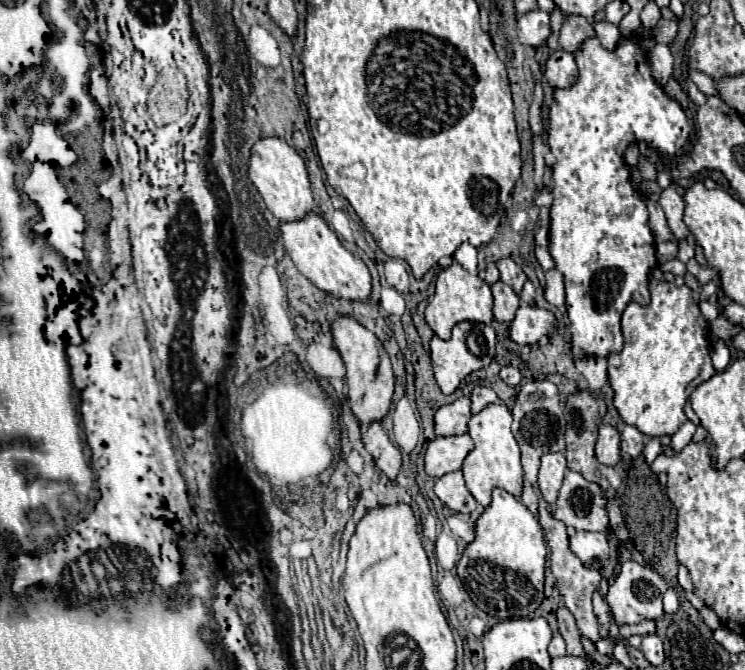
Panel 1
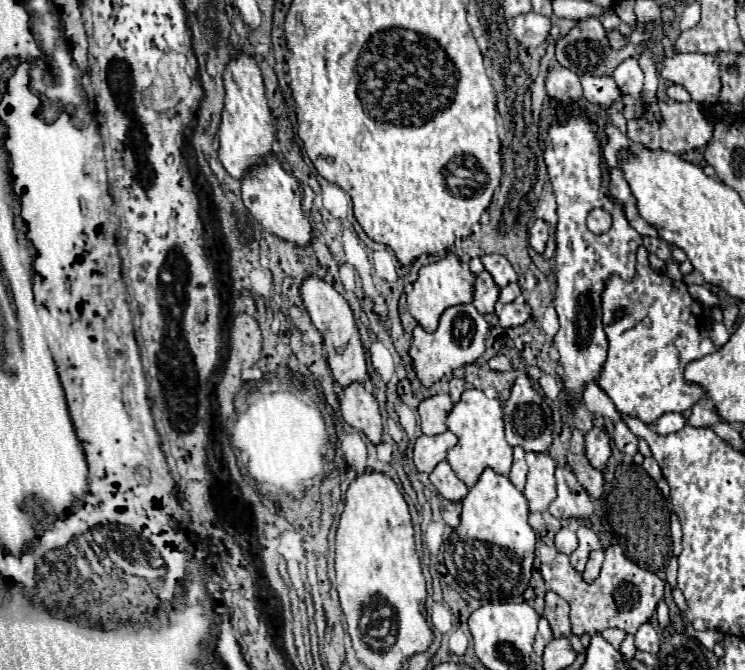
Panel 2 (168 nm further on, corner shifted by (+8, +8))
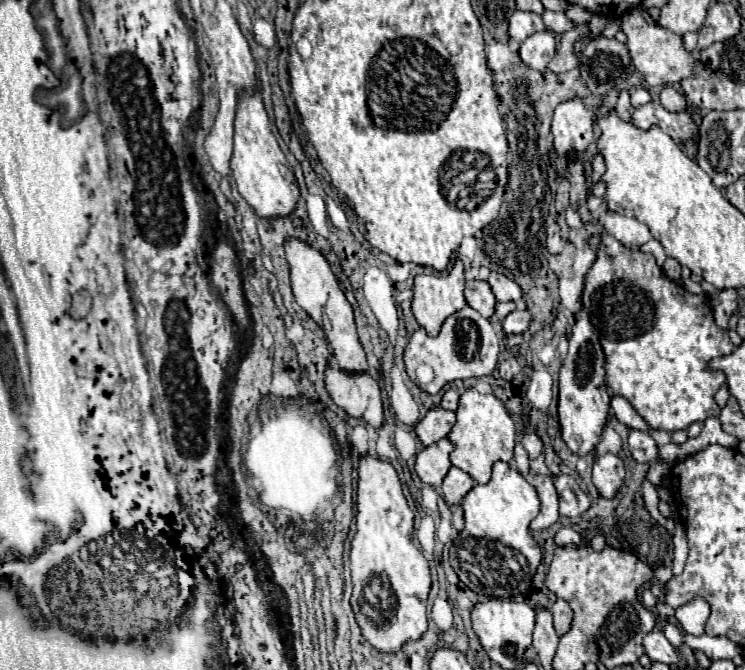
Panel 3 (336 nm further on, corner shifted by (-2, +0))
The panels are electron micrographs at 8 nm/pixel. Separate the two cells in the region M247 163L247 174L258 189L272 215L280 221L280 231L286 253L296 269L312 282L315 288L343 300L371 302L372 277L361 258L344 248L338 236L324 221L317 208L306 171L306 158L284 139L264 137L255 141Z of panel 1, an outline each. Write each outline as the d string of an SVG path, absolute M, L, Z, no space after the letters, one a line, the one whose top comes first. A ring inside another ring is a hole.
M264 137L260 141L255 141L250 153L247 174L253 186L258 189L259 196L262 196L264 203L278 221L295 222L318 212L306 171L306 158L298 156L301 154L300 150L292 148L284 139Z
M319 212L295 222L280 223L282 241L296 269L312 282L315 288L343 300L371 302L372 277L361 258L344 248Z

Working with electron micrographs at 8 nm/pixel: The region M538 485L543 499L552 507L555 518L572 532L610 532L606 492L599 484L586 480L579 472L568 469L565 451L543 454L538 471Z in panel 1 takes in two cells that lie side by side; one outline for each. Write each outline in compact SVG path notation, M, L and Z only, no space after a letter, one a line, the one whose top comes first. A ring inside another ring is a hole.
M565 451L543 454L538 471L538 485L539 491L542 491L543 499L552 508L558 498L567 469Z
M567 469L552 511L555 518L572 532L608 533L607 501L606 492L599 484Z

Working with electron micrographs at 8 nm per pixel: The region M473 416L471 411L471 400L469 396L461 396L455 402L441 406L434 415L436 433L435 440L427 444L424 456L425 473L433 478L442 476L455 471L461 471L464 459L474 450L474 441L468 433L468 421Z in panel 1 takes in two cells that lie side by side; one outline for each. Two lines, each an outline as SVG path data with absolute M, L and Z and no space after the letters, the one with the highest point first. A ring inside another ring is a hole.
M461 396L455 402L441 406L434 415L434 431L437 437L457 436L468 433L468 421L473 416L469 396Z
M469 434L436 437L427 444L424 456L425 473L437 479L450 472L461 471L464 459L474 447Z

